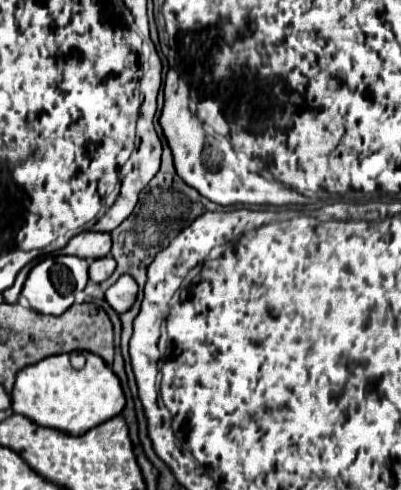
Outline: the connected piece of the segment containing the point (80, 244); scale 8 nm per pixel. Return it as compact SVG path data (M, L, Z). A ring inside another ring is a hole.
M97 231L79 233L65 247L65 255L75 255L75 257L81 257L87 261L101 259L101 257L109 255L109 251L111 251L111 235L97 233Z

